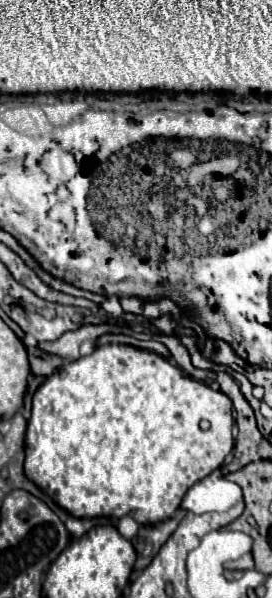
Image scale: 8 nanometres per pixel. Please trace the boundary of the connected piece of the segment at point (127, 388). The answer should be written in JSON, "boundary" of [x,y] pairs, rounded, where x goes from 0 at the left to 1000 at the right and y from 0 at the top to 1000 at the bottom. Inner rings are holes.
{"boundary":[[[379,577],[379,580],[357,580],[335,594],[290,597],[283,604],[261,604],[261,607],[232,610],[217,624],[195,624],[188,630],[173,630],[165,640],[136,651],[136,657],[121,664],[121,684],[114,684],[121,704],[107,701],[99,731],[92,731],[92,754],[99,754],[92,794],[129,811],[143,811],[217,848],[246,851],[276,865],[364,865],[364,861],[386,861],[386,865],[445,868],[460,861],[482,861],[518,878],[526,875],[607,871],[665,844],[665,834],[688,824],[688,818],[717,804],[732,804],[732,798],[761,798],[761,791],[813,781],[820,771],[835,768],[835,761],[853,758],[860,747],[860,701],[853,689],[857,674],[827,657],[790,654],[768,644],[702,634],[651,610],[636,610],[621,600],[592,597],[585,590],[511,584],[511,580],[489,580],[489,577]],[[739,701],[761,701],[776,707],[776,714],[761,721],[746,721],[732,714]]]}

